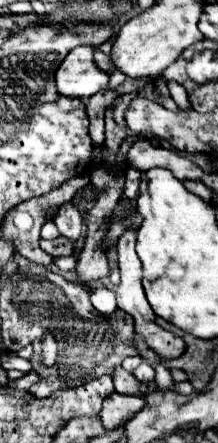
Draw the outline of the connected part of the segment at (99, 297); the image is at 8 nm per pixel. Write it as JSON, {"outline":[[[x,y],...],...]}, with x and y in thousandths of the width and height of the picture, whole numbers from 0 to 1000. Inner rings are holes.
{"outline":[[[450,646],[413,659],[413,682],[431,691],[431,700],[450,709],[514,709],[541,691],[532,691],[532,664],[514,664],[514,655],[477,655],[486,646]]]}

